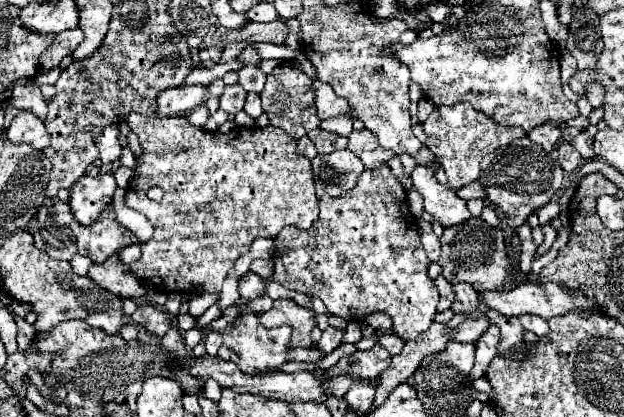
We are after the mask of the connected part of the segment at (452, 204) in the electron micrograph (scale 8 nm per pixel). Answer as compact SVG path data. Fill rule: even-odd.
M416 166L416 170L412 172L412 182L414 188L424 196L424 210L432 214L432 218L438 220L442 228L456 226L472 216L466 202L458 198L454 190L444 188L436 180L432 170L424 166Z

